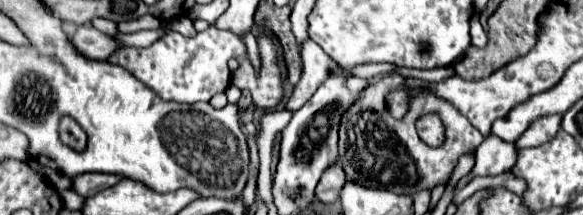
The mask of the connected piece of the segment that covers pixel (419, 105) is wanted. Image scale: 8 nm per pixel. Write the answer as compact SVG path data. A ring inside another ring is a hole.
M389 75L379 79L377 83L371 83L359 95L359 101L353 105L353 109L349 109L345 117L341 117L339 161L347 177L351 181L357 181L359 185L413 195L423 189L433 189L437 183L447 183L459 155L481 145L483 135L473 129L473 125L461 113L457 113L457 109L453 109L453 105L433 97L433 93L417 93L409 103L409 113L405 115L405 119L393 119L385 107L385 95L401 85L401 75ZM427 113L439 115L445 125L445 141L439 147L429 147L415 131L415 121Z

